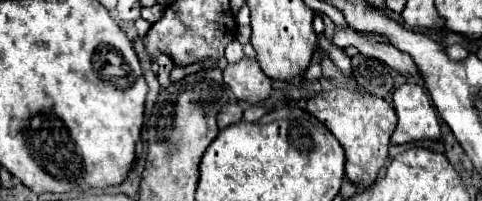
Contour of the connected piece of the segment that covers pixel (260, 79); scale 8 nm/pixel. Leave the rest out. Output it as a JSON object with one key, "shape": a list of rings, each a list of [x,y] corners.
{"shape":[[[244,57],[240,63],[228,65],[224,69],[224,83],[240,101],[258,103],[270,95],[270,79],[262,73],[256,59]]]}

